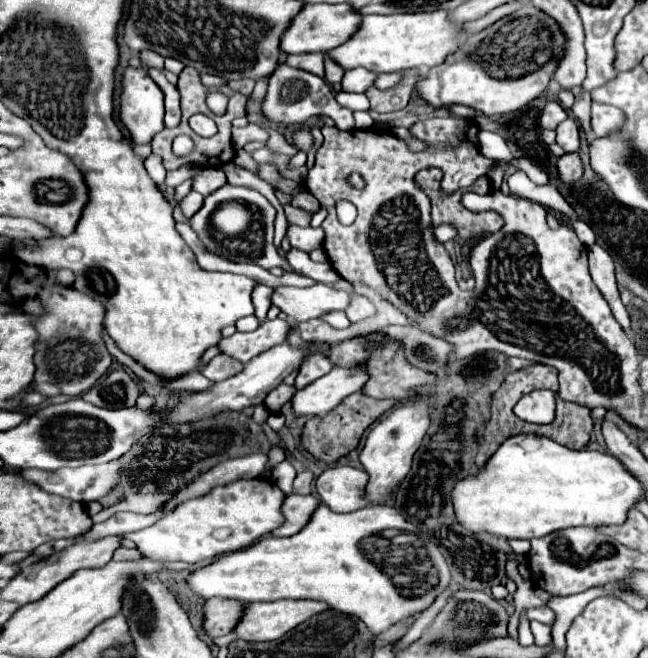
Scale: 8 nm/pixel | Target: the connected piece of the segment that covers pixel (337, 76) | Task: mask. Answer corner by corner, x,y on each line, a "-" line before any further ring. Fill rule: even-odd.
324,53
324,67
326,67
326,75
324,75
324,79
328,81
328,83
340,83
340,79
342,79
342,75
344,75
344,69
336,63
336,61
330,61
330,55
328,53

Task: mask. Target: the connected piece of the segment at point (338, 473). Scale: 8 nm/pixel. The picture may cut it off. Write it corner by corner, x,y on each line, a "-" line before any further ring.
342,465
324,471
316,479
316,491
320,501
326,503
332,511
352,513
372,505
372,501
366,499
366,483
366,471

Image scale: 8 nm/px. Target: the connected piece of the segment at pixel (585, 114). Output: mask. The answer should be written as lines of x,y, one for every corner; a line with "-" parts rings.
582,91
582,99
578,99
572,107
572,115
574,119
580,123
580,127
586,133
586,141
590,145
590,141
594,139
594,133
590,133
590,93

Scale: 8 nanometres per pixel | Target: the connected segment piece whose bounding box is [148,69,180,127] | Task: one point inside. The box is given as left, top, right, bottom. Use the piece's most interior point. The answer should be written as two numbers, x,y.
172,118

